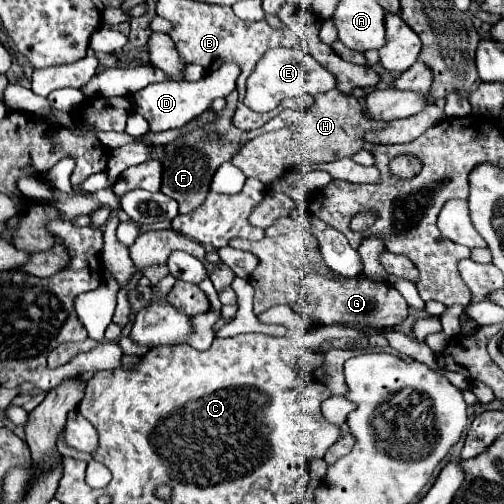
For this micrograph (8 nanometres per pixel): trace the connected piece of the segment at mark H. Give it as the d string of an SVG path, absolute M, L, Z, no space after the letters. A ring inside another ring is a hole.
M331 89L327 93L315 95L311 109L303 111L301 121L297 121L295 125L279 131L269 131L251 139L239 151L239 157L233 157L233 163L247 177L259 179L261 183L269 185L271 181L281 177L281 173L291 171L295 163L309 161L309 159L313 163L319 163L319 161L333 161L333 159L355 155L359 149L363 149L363 133L367 129L381 129L381 127L385 127L385 123L377 123L363 117L355 97Z

